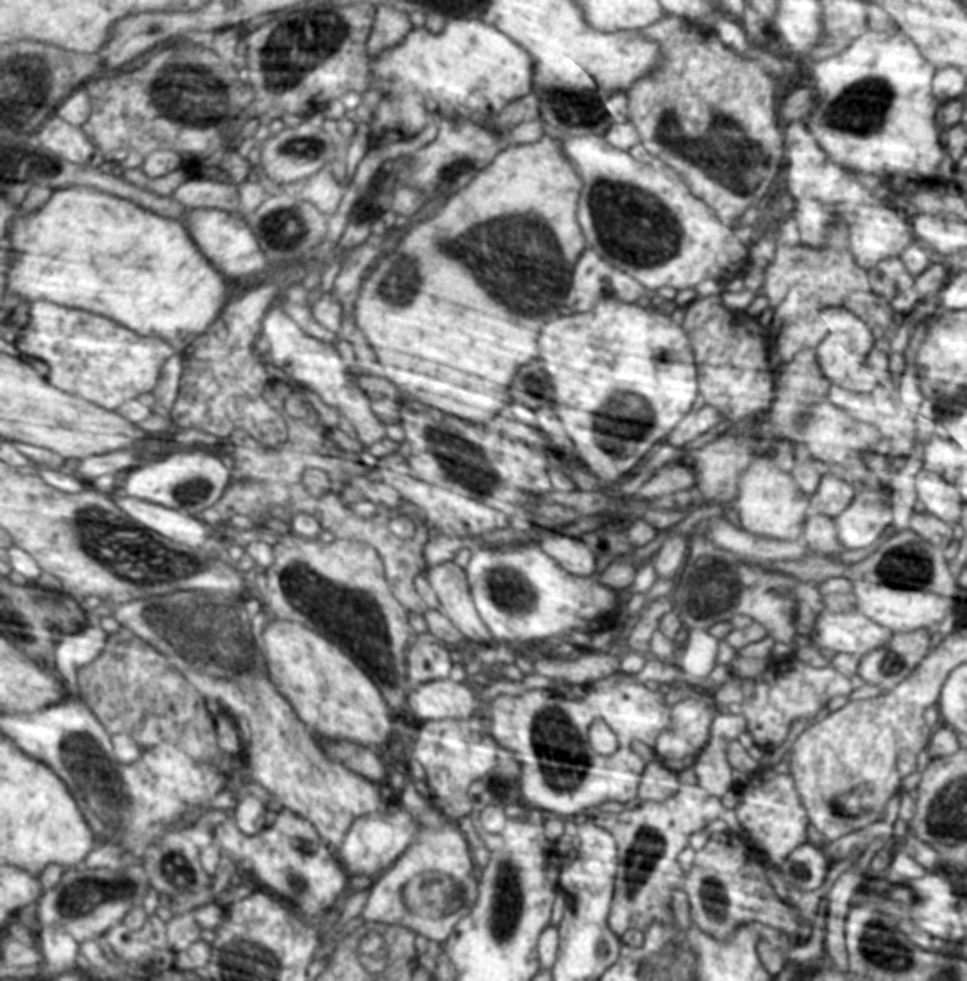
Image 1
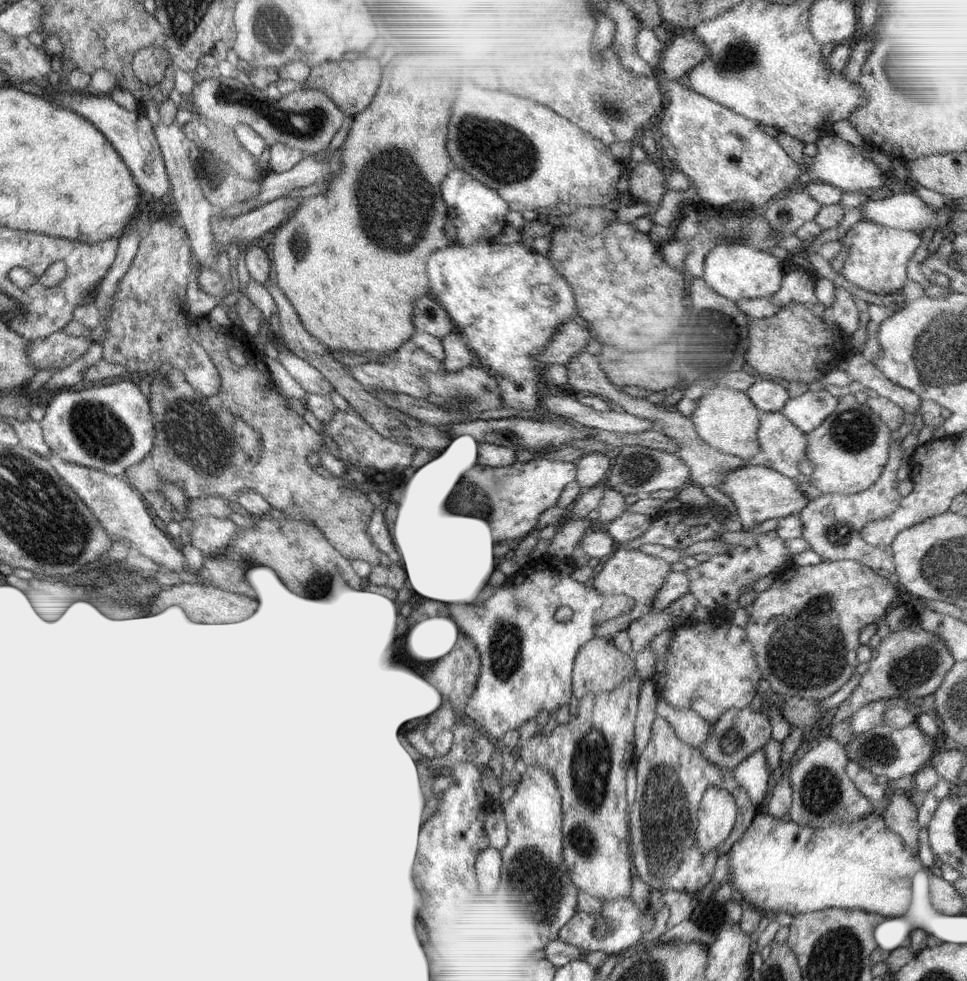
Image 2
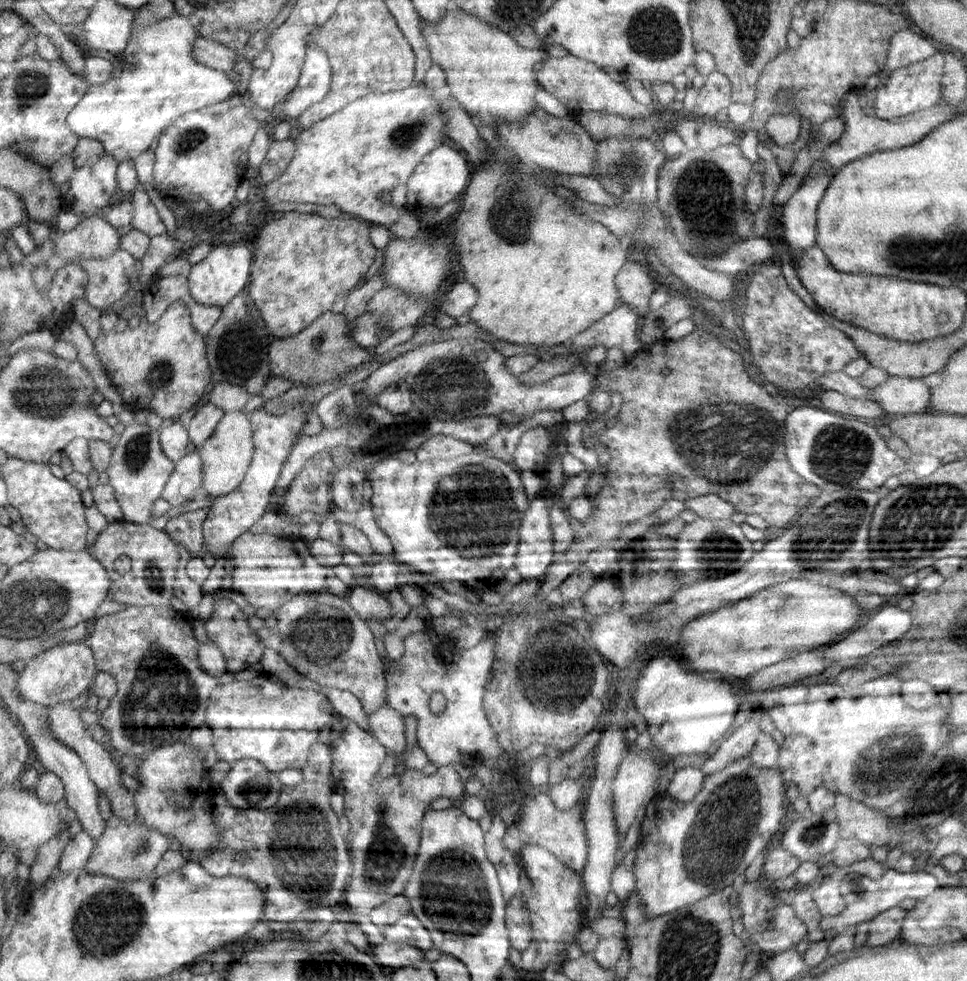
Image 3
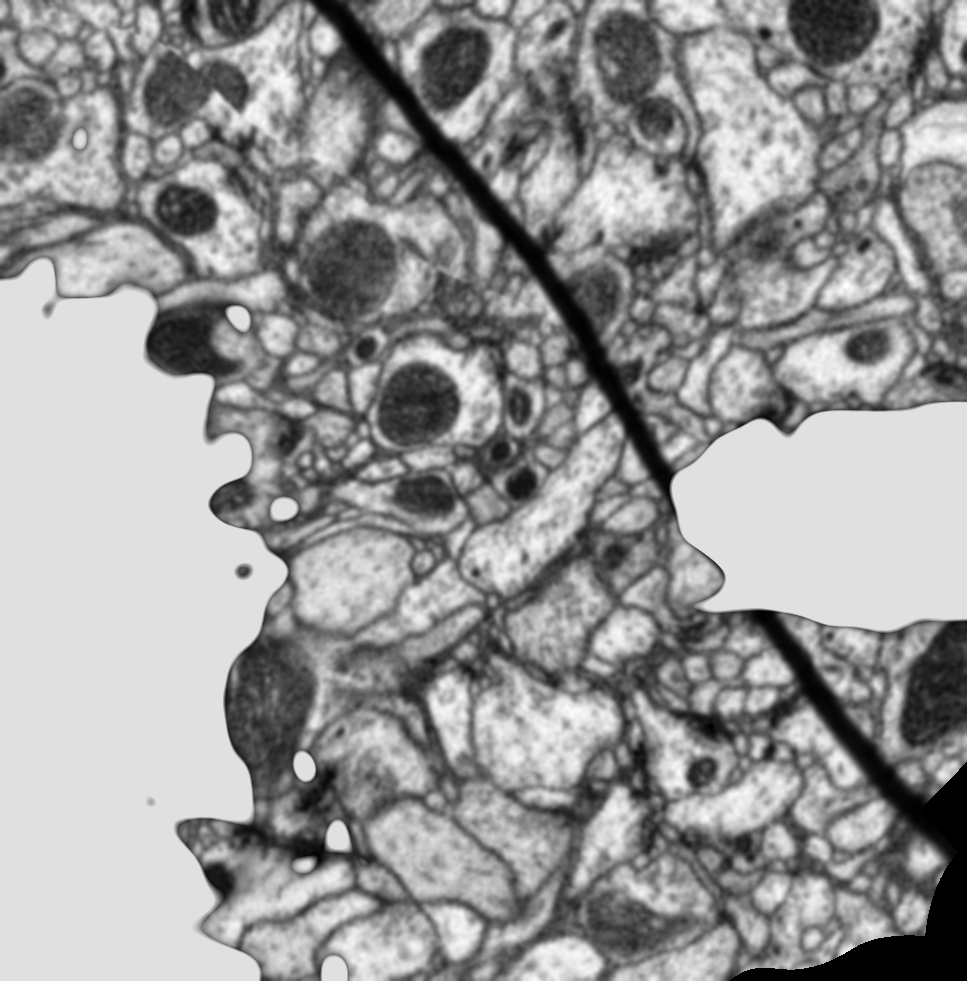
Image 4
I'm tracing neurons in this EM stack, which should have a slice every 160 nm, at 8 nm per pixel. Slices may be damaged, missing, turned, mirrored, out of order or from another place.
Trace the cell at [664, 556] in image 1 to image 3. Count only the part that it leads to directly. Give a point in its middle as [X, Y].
[346, 490]

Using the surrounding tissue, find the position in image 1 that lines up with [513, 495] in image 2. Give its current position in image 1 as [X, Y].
[581, 603]

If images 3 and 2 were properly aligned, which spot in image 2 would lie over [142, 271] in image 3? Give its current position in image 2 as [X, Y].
[824, 248]

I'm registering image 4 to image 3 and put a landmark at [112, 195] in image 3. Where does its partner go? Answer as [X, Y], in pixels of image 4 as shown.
[767, 715]

